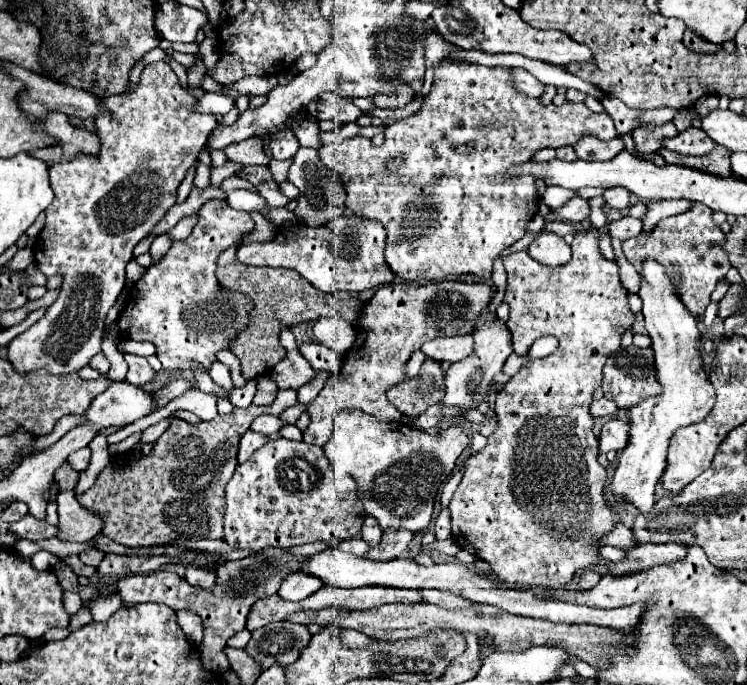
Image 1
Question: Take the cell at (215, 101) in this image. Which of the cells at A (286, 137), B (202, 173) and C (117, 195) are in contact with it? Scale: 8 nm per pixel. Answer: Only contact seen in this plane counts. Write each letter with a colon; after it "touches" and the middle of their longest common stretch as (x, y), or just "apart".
A: apart
B: apart
C: touches (202, 112)

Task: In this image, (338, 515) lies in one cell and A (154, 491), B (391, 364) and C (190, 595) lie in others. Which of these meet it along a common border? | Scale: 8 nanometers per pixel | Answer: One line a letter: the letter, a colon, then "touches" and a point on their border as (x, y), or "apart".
A: touches (224, 501)
B: touches (311, 443)
C: touches (275, 547)

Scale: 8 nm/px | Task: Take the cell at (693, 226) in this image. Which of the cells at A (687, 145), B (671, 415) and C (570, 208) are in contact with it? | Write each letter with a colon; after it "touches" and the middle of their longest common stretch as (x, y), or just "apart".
A: apart
B: touches (675, 291)
C: apart

